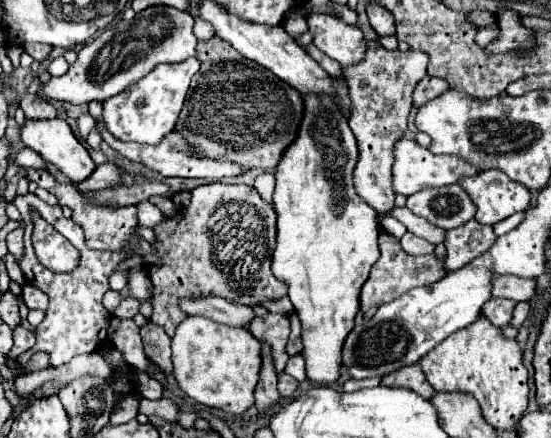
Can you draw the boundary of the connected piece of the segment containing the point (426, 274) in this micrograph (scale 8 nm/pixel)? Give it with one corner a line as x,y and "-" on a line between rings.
380,234
380,258
370,270
370,278
366,280
362,294
360,294
360,310
368,312
374,306
380,306
384,302
392,302
400,298
404,292
416,288
416,286
428,286
436,280
446,276
444,262
440,262
434,254
430,256
410,256
400,248
400,242
394,236

